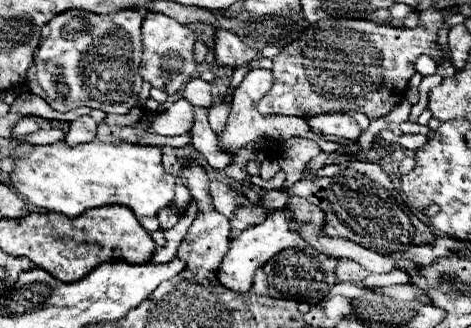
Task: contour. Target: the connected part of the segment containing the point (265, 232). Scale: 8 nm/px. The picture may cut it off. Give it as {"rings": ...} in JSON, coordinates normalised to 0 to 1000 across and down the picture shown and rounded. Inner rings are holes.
{"rings":[[[616,601],[616,625],[599,643],[582,643],[565,662],[561,680],[539,686],[514,710],[505,710],[493,735],[488,735],[488,759],[480,771],[480,784],[471,790],[471,808],[463,814],[463,857],[471,857],[471,869],[480,869],[493,887],[505,893],[522,893],[535,875],[535,851],[539,851],[539,826],[548,814],[556,814],[573,784],[582,784],[586,771],[594,771],[599,759],[611,753],[650,753],[650,741],[641,735],[641,723],[633,710],[624,710],[624,698],[641,680],[662,680],[671,698],[679,698],[688,686],[688,649],[667,631],[658,613],[641,607],[641,601]]]}

